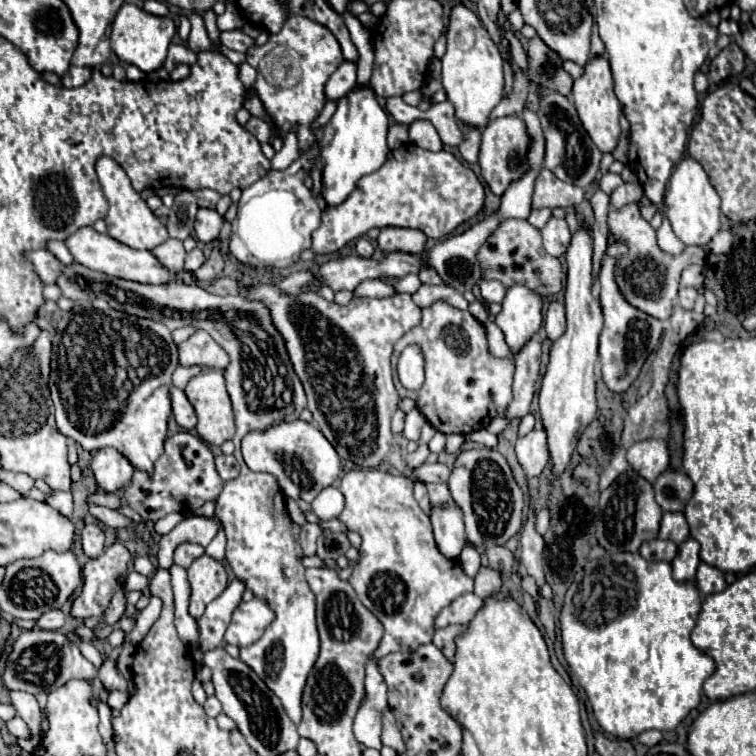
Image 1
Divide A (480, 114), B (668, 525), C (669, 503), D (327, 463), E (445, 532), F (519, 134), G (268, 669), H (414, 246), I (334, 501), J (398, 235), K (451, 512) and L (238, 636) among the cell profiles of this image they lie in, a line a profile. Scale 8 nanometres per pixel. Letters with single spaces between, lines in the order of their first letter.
A
B
C
D
E K
F
G
H J
I
L

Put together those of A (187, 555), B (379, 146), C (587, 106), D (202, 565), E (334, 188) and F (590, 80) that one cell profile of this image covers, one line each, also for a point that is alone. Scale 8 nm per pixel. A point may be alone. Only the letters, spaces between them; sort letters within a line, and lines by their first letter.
A
B E
C F
D

